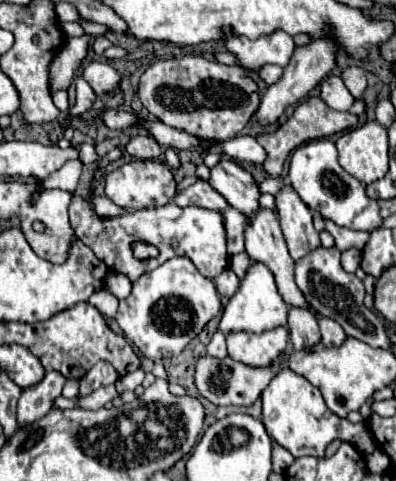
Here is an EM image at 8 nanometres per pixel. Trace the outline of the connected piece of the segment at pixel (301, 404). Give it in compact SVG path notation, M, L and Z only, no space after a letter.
M289 368L281 370L269 382L269 386L261 392L261 400L263 400L263 424L267 432L275 442L287 448L295 458L301 458L301 456L321 458L325 452L325 446L334 440L355 443L356 449L365 456L369 456L377 448L366 422L353 424L339 418L335 412L327 408L319 388L315 388L309 380L305 380L303 376L295 374Z

